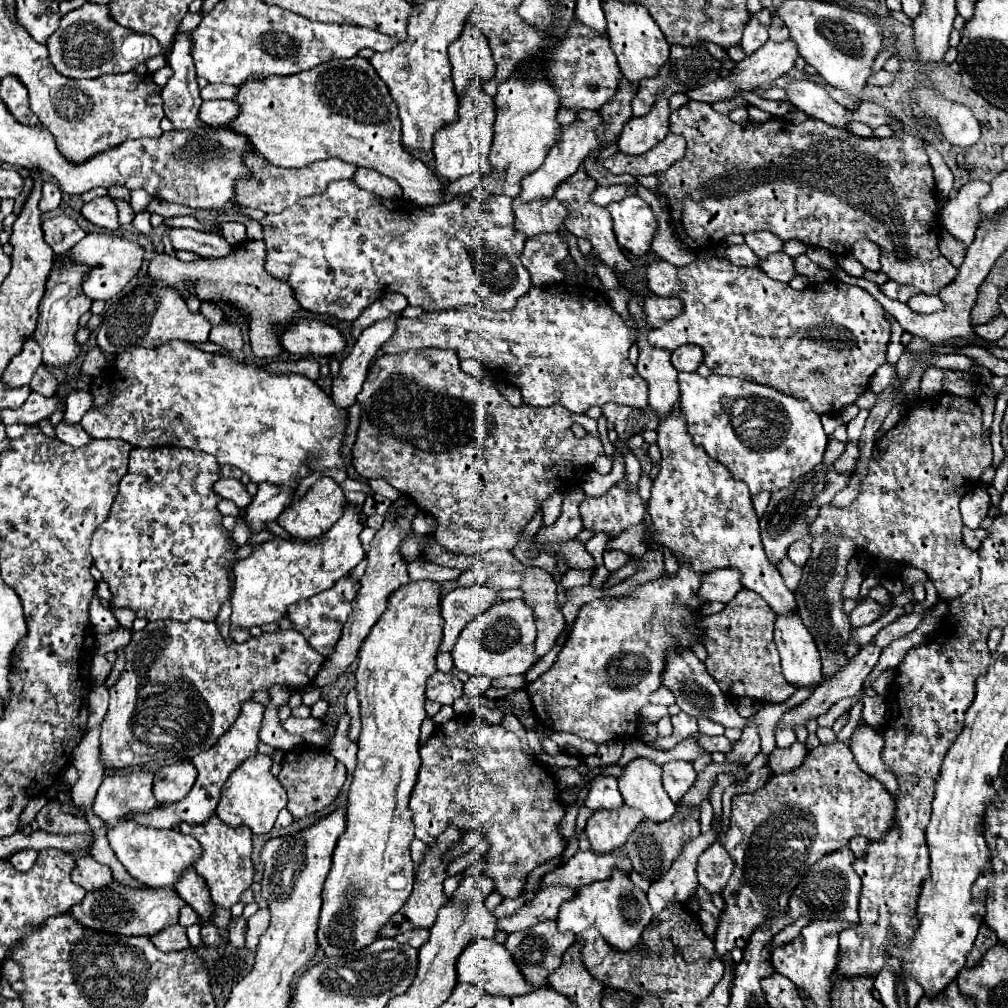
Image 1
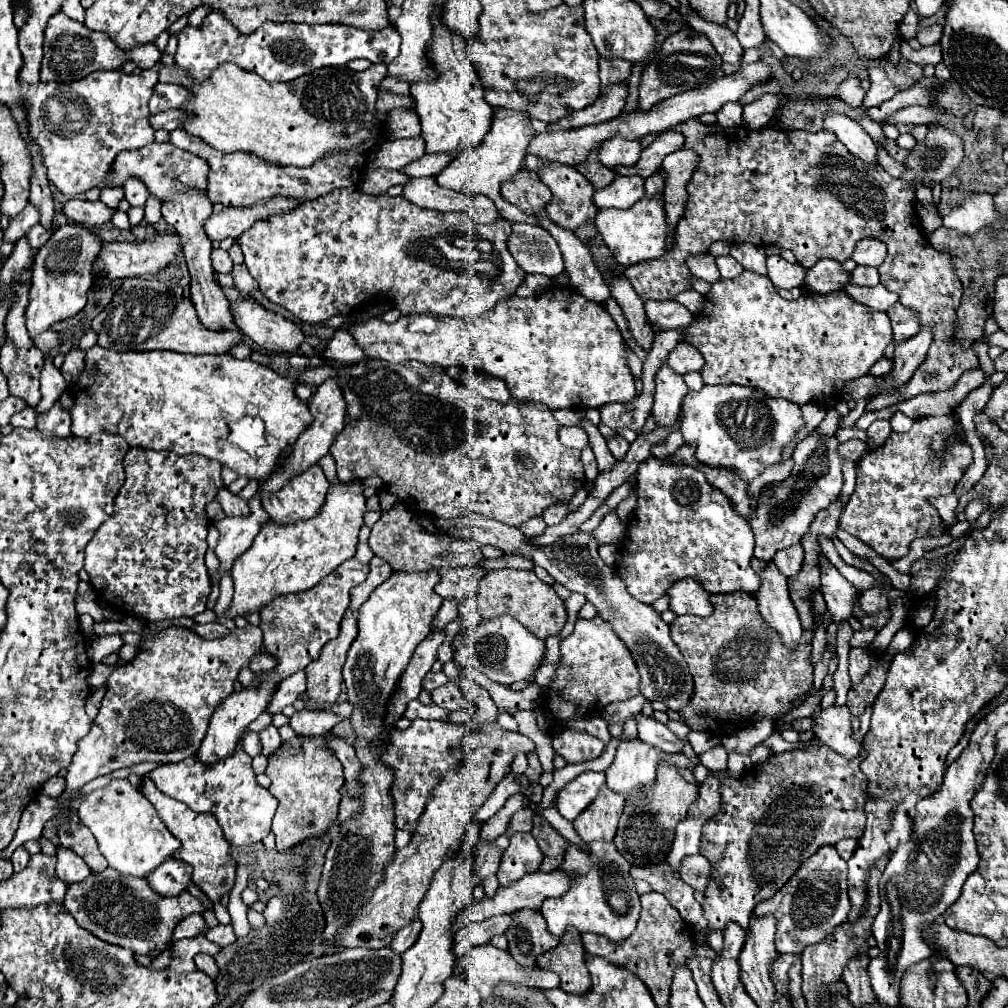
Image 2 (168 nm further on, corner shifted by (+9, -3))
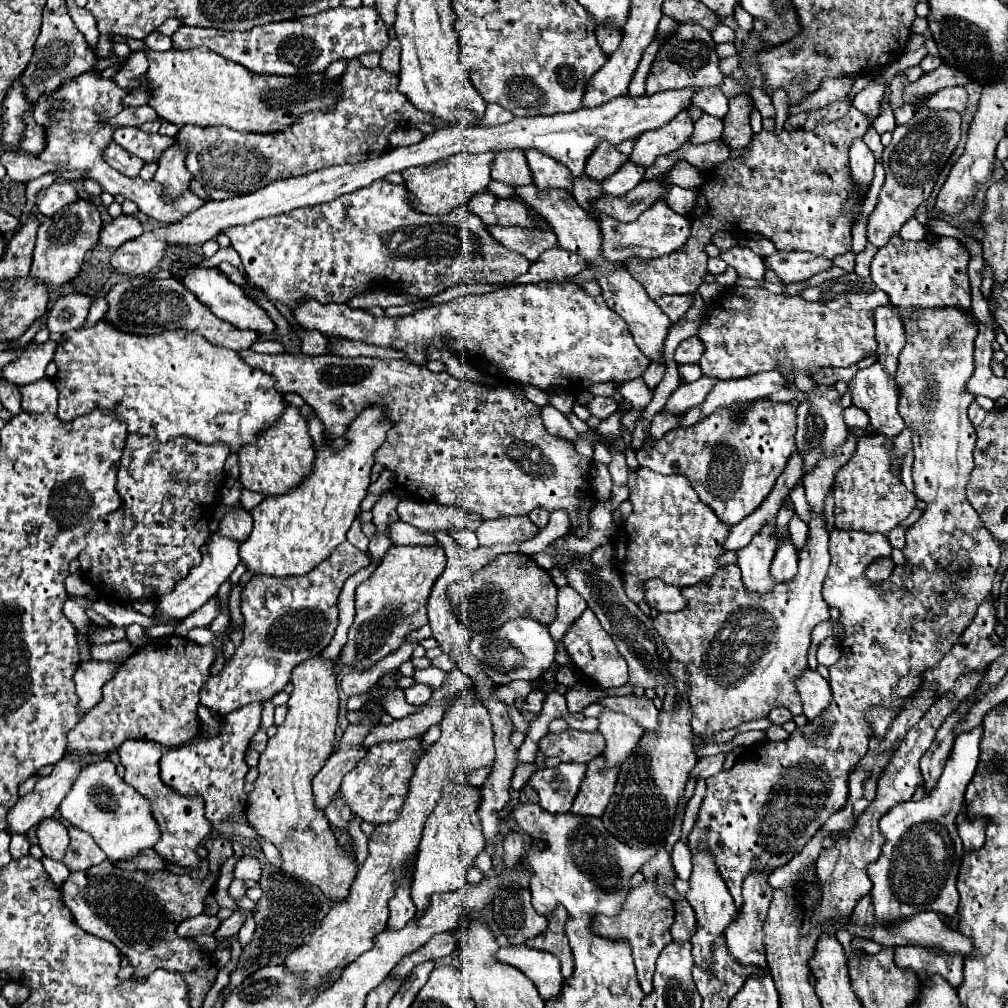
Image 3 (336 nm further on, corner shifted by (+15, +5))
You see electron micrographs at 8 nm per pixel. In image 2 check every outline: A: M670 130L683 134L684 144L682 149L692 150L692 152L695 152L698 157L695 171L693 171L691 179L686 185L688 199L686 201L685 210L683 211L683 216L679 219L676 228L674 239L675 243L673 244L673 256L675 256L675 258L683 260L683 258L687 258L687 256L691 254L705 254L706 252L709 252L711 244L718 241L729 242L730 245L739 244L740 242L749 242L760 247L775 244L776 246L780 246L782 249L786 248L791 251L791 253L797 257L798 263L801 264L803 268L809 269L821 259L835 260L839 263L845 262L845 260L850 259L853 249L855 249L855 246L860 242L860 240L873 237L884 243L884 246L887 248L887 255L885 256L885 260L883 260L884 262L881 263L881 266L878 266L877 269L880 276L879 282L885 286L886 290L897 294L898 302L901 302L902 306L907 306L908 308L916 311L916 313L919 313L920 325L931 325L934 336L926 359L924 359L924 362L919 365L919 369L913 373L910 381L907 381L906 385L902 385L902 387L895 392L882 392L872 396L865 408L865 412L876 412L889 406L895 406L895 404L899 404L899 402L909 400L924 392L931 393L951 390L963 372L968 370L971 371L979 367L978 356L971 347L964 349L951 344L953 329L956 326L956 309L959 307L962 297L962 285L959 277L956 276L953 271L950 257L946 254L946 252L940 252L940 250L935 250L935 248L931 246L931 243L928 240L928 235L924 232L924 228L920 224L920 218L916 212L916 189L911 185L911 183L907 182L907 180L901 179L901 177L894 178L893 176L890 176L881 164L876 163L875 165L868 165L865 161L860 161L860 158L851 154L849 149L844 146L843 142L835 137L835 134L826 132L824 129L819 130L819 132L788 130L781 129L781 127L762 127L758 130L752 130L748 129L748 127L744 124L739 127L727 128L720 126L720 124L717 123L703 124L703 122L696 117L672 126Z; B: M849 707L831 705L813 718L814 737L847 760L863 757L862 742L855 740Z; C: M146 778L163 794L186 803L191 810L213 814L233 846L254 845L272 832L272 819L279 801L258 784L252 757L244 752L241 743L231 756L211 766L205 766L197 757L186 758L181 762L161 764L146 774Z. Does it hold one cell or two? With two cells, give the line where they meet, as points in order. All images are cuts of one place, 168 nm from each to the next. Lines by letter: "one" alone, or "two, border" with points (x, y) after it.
A: one
B: one
C: one

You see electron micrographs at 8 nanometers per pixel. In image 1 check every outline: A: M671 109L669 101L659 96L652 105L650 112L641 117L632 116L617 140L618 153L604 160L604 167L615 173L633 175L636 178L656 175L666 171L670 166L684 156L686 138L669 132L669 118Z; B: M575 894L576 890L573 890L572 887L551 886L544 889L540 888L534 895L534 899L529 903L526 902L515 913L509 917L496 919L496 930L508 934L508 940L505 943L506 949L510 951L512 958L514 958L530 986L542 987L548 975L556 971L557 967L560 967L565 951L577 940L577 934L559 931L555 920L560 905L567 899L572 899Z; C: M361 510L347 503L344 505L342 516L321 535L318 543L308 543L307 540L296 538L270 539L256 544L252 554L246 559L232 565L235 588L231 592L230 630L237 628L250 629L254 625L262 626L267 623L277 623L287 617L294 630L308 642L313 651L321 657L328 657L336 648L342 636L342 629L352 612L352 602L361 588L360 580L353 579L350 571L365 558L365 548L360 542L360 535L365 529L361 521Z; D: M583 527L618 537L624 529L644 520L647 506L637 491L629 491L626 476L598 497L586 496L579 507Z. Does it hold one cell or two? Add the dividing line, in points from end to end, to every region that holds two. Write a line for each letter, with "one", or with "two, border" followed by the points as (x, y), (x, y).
A: two, border (668, 131), (663, 138), (642, 154), (635, 155), (618, 152)
B: two, border (554, 920), (543, 920), (526, 929), (515, 931), (508, 935)
C: two, border (348, 575), (346, 574), (341, 577), (326, 590), (293, 602), (286, 609), (285, 616)
D: one

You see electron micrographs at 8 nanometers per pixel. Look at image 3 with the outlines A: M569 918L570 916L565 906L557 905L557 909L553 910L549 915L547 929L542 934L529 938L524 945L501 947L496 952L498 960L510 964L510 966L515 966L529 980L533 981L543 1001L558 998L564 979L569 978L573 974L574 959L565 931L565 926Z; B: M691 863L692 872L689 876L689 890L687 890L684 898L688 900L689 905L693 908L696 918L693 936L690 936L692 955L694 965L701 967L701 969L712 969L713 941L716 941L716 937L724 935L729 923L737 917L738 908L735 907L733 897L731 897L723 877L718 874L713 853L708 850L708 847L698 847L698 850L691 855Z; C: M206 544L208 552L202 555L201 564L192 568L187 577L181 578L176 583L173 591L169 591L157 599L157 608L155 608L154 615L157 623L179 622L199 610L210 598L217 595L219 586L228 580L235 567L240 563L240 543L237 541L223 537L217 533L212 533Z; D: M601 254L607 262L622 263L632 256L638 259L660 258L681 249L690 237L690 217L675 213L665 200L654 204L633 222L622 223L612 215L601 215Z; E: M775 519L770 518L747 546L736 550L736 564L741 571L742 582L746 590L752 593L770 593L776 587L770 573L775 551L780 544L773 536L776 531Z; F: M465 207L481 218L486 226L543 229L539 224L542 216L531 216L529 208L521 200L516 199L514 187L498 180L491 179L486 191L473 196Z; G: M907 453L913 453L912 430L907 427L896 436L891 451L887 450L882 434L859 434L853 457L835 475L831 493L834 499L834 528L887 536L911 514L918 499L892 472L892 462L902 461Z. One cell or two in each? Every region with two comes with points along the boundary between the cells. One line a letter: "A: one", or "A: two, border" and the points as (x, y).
A: two, border (524, 945), (552, 953), (559, 962), (560, 973), (563, 979)
B: one
C: one
D: one
E: one
F: two, border (486, 191), (490, 191), (502, 198), (514, 197)
G: one

